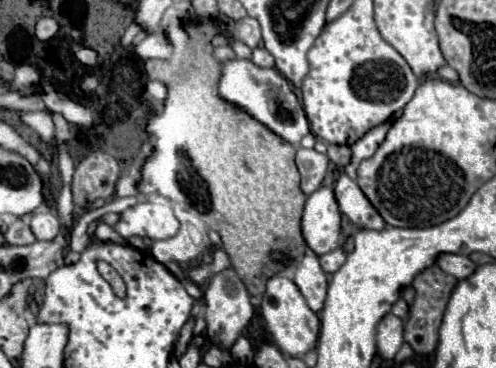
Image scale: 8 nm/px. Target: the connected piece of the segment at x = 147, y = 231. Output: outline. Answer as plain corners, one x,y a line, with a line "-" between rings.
140,202
120,214
114,230
124,238
140,236
150,240
166,240
178,232
178,220
166,202

